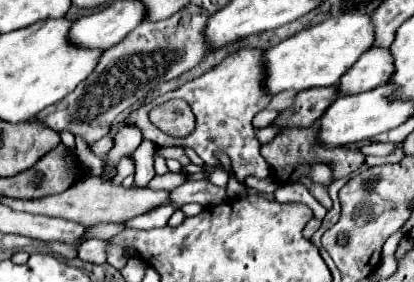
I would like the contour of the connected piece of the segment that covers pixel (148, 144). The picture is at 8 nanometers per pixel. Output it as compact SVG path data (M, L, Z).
M143 140L137 150L131 154L135 160L135 184L137 186L147 186L147 182L155 176L153 170L153 156L157 152L157 146L151 140Z

